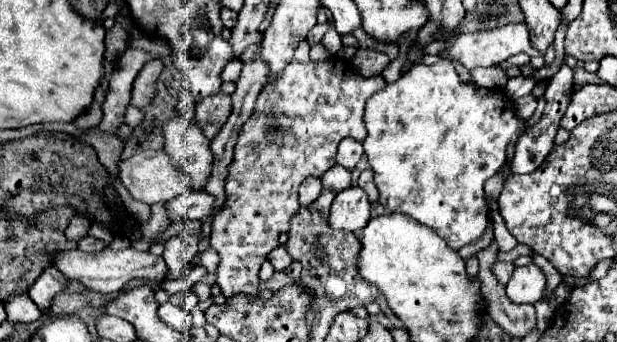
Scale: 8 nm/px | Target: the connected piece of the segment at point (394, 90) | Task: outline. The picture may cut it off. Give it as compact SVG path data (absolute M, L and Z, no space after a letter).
M441 60L433 65L413 64L397 82L387 84L373 94L367 100L365 126L367 138L363 140L363 148L375 172L379 202L389 212L409 214L417 222L431 226L447 246L459 250L485 234L489 218L483 184L505 164L505 150L525 134L527 120L517 114L515 104L505 90L463 82L452 63Z

